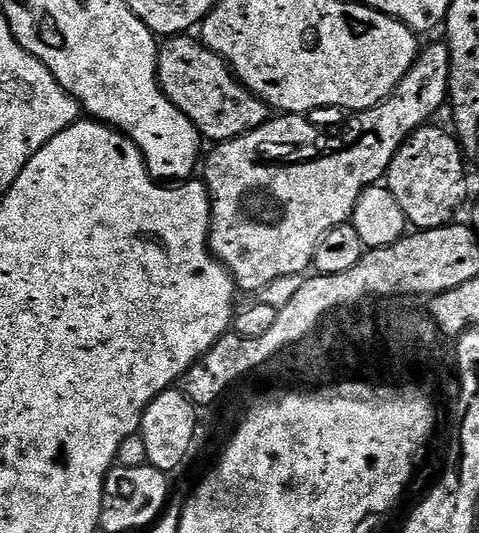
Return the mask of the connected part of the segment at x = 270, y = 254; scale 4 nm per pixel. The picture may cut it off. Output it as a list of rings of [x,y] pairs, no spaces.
[[[444,42],[438,44],[429,44],[418,51],[415,62],[411,66],[411,70],[407,70],[407,74],[403,74],[403,82],[399,82],[399,86],[395,86],[395,90],[383,102],[379,102],[375,106],[371,106],[362,112],[352,113],[348,117],[349,121],[345,124],[341,136],[332,136],[329,132],[324,132],[321,128],[316,128],[312,124],[312,119],[306,118],[301,114],[281,114],[276,118],[271,118],[263,126],[259,126],[255,131],[248,132],[245,136],[237,136],[234,140],[222,140],[216,145],[217,148],[213,153],[206,155],[203,160],[203,172],[205,168],[205,176],[203,175],[203,183],[205,189],[209,192],[209,251],[221,261],[221,265],[228,270],[232,276],[234,285],[238,289],[241,288],[245,292],[253,292],[260,294],[263,286],[270,285],[275,282],[275,278],[287,278],[288,276],[301,276],[310,271],[313,255],[315,254],[315,246],[319,246],[319,238],[323,238],[323,234],[327,234],[327,230],[335,230],[335,226],[340,224],[348,224],[353,219],[353,211],[355,210],[355,202],[359,202],[359,198],[367,189],[380,185],[385,179],[385,171],[391,166],[391,162],[395,158],[395,154],[405,145],[405,139],[408,138],[417,128],[426,127],[430,123],[429,120],[442,107],[446,107],[449,98],[449,75],[451,74],[451,62],[449,61],[449,45]]]

